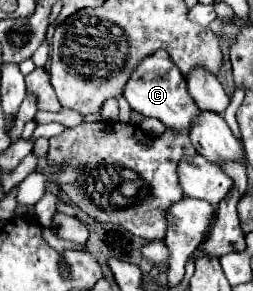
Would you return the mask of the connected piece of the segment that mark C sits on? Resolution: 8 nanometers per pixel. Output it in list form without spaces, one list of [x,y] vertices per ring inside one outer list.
[[[156,52],[154,56],[148,56],[136,70],[134,76],[126,84],[124,98],[132,106],[132,110],[140,112],[148,118],[158,118],[168,130],[172,132],[188,132],[192,122],[200,116],[198,106],[194,104],[192,96],[188,94],[186,80],[182,80],[182,74],[174,66],[174,62],[166,56],[166,52]]]

